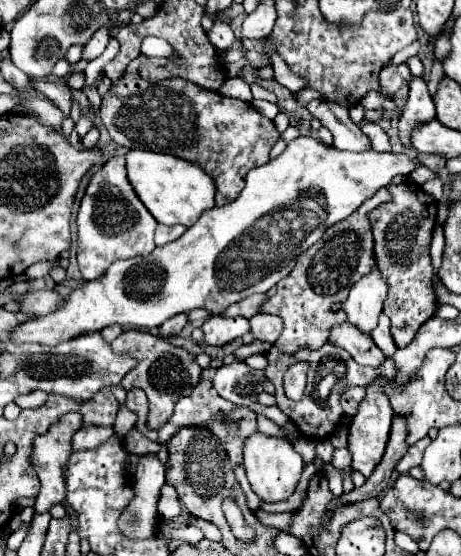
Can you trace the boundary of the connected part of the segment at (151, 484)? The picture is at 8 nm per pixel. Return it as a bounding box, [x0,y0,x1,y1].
[119,453,165,539]

